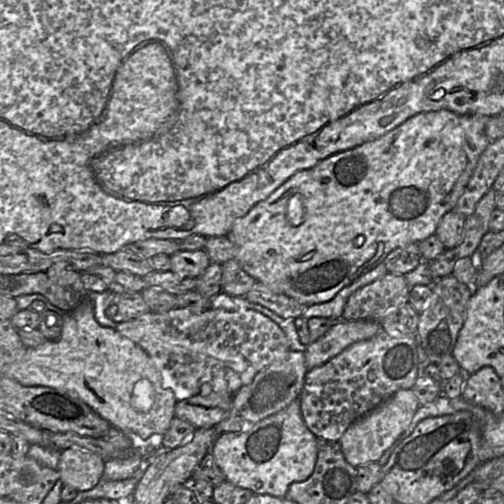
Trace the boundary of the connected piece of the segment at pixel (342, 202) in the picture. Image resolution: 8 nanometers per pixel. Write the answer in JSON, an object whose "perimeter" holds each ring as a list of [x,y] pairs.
{"perimeter":[[[449,110],[428,111],[412,116],[388,133],[351,149],[334,153],[315,166],[296,173],[266,199],[256,204],[245,216],[235,221],[227,237],[237,247],[235,259],[245,272],[257,282],[277,293],[285,294],[306,306],[330,301],[345,286],[383,262],[394,249],[411,243],[420,243],[435,234],[442,217],[454,210],[463,193],[481,153],[491,142],[485,133],[486,119],[479,114],[457,114]]]}

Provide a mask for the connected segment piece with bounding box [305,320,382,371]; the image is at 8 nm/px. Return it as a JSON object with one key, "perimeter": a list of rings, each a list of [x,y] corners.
{"perimeter":[[[338,320],[305,351],[307,371],[323,365],[348,346],[370,339],[382,330],[377,320]]]}

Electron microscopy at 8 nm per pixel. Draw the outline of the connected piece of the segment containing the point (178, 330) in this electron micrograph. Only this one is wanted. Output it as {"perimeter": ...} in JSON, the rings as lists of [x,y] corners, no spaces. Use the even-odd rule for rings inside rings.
{"perimeter":[[[174,308],[163,313],[142,314],[135,319],[117,323],[115,329],[139,345],[152,358],[161,374],[163,387],[172,390],[177,401],[197,394],[208,395],[211,391],[234,395],[241,387],[251,383],[259,371],[290,350],[288,339],[280,326],[255,310],[208,309],[193,313],[187,309]]]}

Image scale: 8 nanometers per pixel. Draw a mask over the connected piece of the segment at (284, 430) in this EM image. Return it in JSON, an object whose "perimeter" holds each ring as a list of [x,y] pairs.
{"perimeter":[[[297,398],[279,412],[243,431],[220,434],[214,440],[210,453],[226,481],[251,490],[254,494],[269,494],[283,498],[293,482],[304,481],[312,474],[317,459],[317,437],[306,426],[301,413],[300,400]]]}

